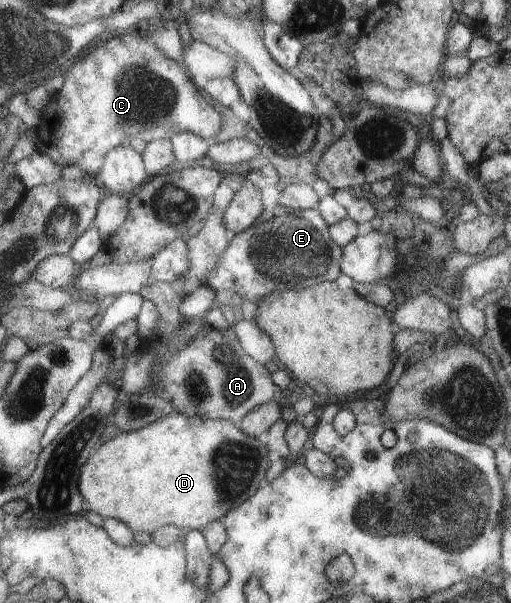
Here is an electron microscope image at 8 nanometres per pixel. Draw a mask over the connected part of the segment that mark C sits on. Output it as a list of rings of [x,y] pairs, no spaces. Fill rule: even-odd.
[[[140,26],[123,34],[109,34],[97,45],[91,55],[77,61],[64,77],[63,87],[51,97],[42,109],[38,149],[60,166],[76,165],[92,177],[101,171],[108,153],[123,145],[127,138],[141,138],[147,143],[175,134],[191,132],[206,139],[214,137],[221,129],[221,113],[207,102],[207,97],[197,91],[197,86],[177,60],[169,59],[160,47],[153,43]]]

